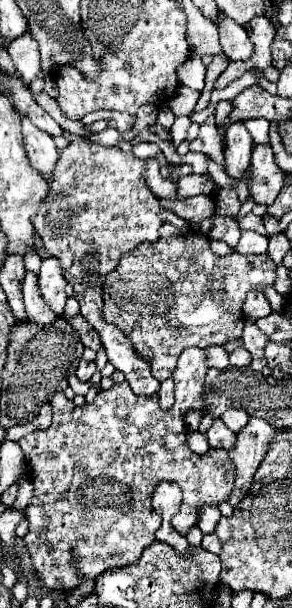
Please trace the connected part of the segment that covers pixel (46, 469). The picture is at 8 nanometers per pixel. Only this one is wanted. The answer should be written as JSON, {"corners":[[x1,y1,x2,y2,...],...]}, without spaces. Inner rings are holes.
{"corners":[[188,348,188,350,184,350,184,354,180,354,178,366,176,366,176,370,174,370,176,404,174,404,172,410,168,410,168,412,162,412,162,410,160,410,158,396,152,396,152,398,148,398,148,396,136,396,126,380,124,380,122,384,114,384,110,390,98,392,96,400,94,400,92,404,84,404,84,406,74,406,74,402,68,400,68,398,64,396,64,392,56,392,54,398,52,398,52,410,54,410,52,426,50,426,48,430,44,430,44,432,28,434,28,436,24,436,24,438,18,442,18,444,22,446,22,450,24,450,24,454,26,454,26,464,28,464,28,470,32,472,32,474,30,474,30,480,32,480,32,484,34,484,34,496,32,496,28,508,26,508,26,518,28,518,28,524,30,524,28,534,26,534,26,548,28,548,28,552,30,552,30,558,32,558,32,564,34,564,34,570,36,570,38,578,40,578,50,590,72,590,72,588,76,588,76,586,82,582,82,578,78,578,78,572,82,572,84,578,94,578,94,576,102,574,102,572,108,570,108,568,114,568,114,566,116,566,116,568,118,568,118,566,130,566,132,562,136,562,136,560,140,558,142,550,144,550,148,544,154,542,152,534,154,534,154,532,160,528,160,524,162,524,162,518,160,518,160,516,154,512,154,508,152,508,152,492,154,492,154,488,156,488,160,482,172,480,172,482,178,482,180,488,182,488,182,494,184,494,182,508,180,508,180,512,178,512,176,516,172,516,172,520,170,520,170,524,174,526,174,530,180,532,182,536,196,526,198,514,200,514,200,510,202,510,204,506,218,506,220,502,224,502,224,500,230,498,236,476,234,476,234,466,232,466,232,462,228,458,227,451,224,449,210,449,200,456,200,454,190,452,188,446,186,446,184,414,186,414,190,408,198,408,198,410,204,412,204,374,206,374,206,370,208,370,208,364,206,364,206,358,204,358,204,350,200,350,200,348]]}

